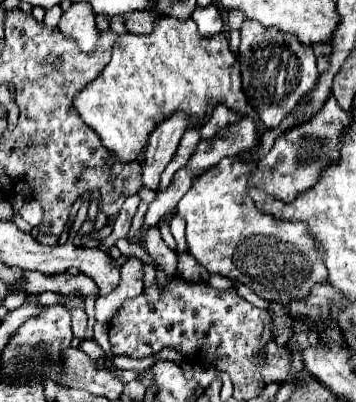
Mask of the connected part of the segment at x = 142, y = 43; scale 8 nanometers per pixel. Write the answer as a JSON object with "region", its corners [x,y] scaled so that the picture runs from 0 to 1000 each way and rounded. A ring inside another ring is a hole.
{"region":[[[447,42],[430,57],[430,77],[413,87],[374,87],[374,82],[329,87],[329,107],[317,117],[306,162],[211,236],[205,261],[228,286],[228,296],[284,341],[289,366],[301,376],[312,376],[340,400],[374,400],[379,386],[413,361],[413,341],[447,301],[458,301],[497,271],[537,276],[537,291],[570,301],[587,251],[598,251],[604,261],[621,251],[638,266],[671,276],[677,286],[705,286],[722,296],[716,271],[694,256],[683,236],[671,157],[660,137],[643,127],[638,87],[615,82],[604,92],[565,92],[553,82],[542,47],[508,52],[492,42]]]}

